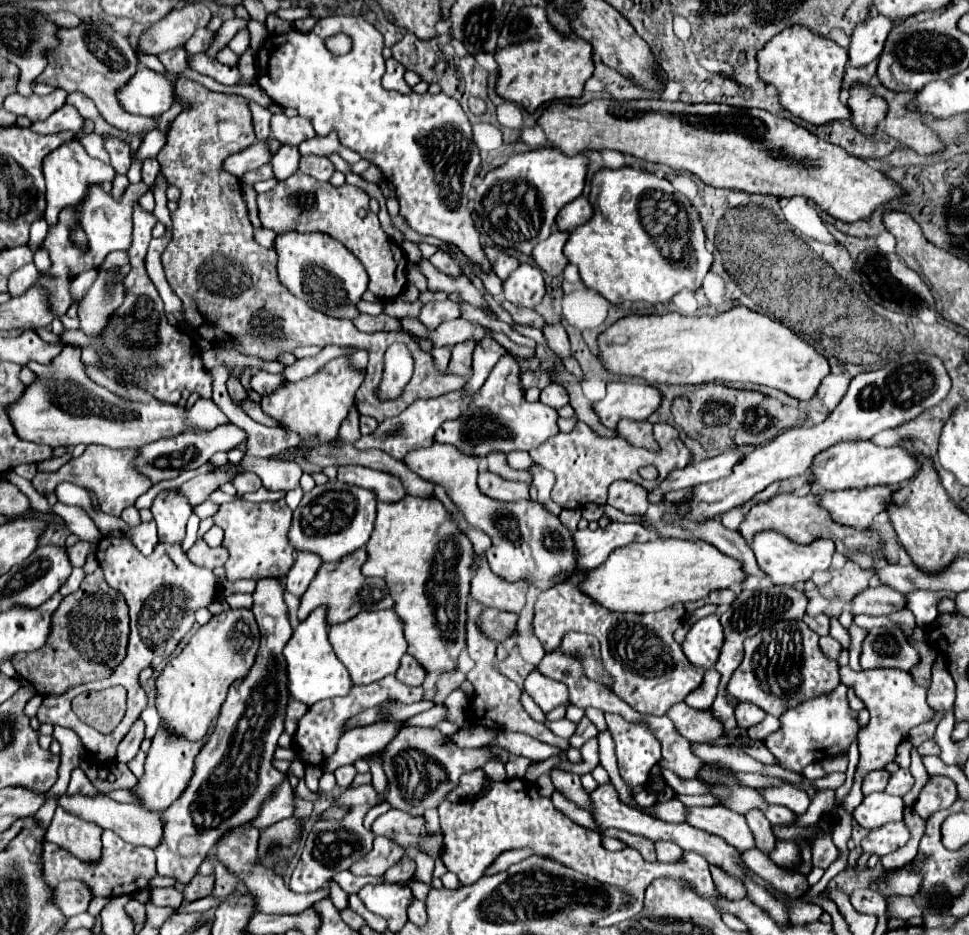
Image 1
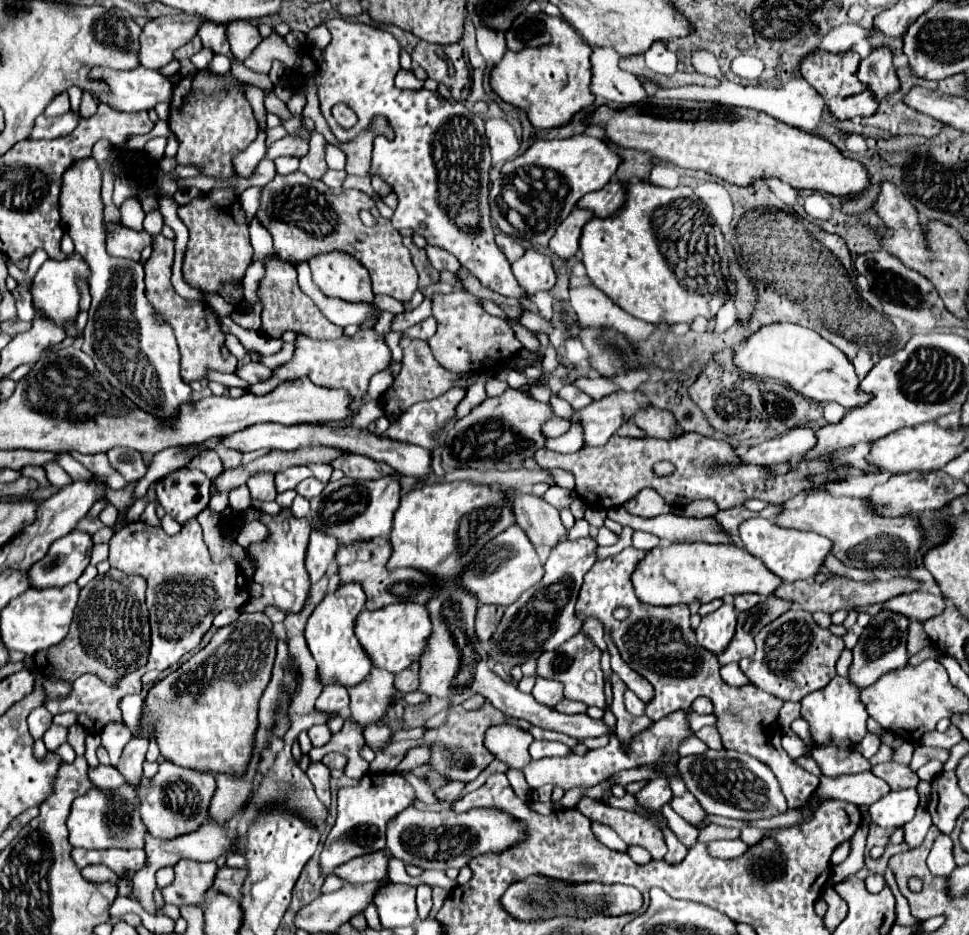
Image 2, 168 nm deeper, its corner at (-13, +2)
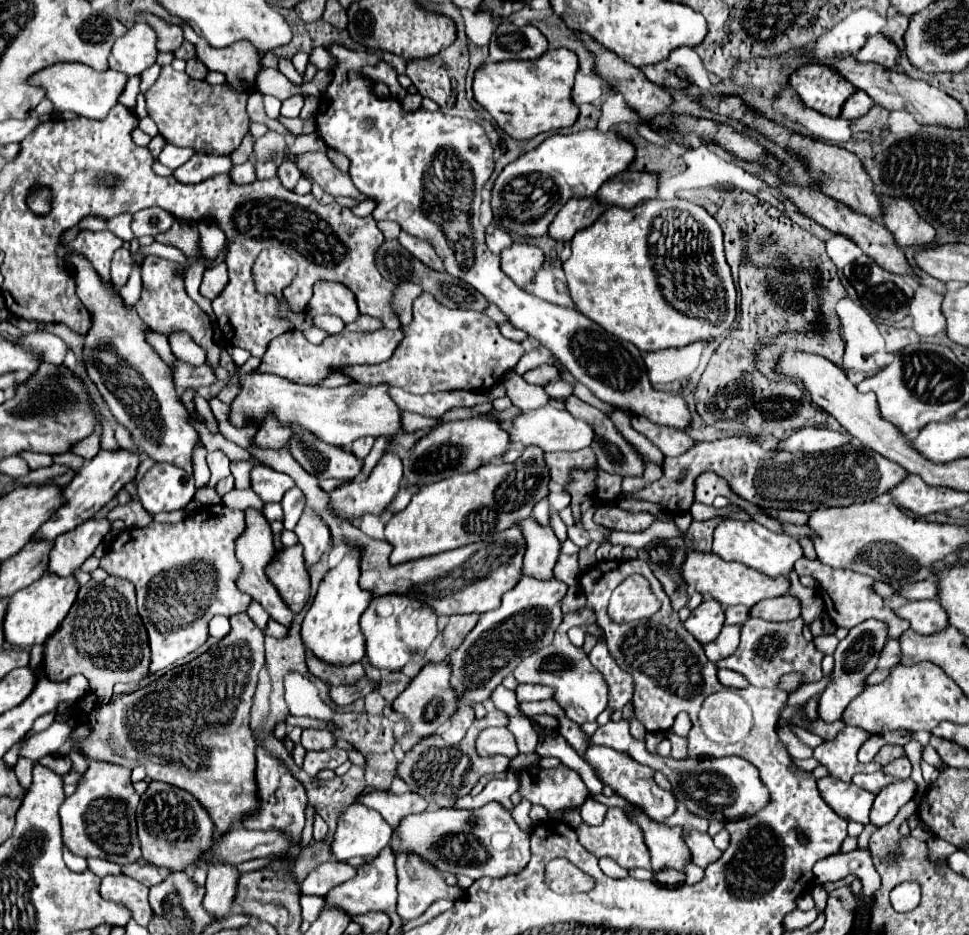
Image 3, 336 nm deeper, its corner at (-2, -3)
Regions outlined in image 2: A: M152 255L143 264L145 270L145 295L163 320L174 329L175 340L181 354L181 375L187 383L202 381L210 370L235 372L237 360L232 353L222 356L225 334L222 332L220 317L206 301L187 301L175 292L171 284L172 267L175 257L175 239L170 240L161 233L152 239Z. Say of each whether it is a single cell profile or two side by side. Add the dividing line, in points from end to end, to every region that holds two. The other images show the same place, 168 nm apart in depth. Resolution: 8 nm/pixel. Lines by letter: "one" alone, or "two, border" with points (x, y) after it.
A: one

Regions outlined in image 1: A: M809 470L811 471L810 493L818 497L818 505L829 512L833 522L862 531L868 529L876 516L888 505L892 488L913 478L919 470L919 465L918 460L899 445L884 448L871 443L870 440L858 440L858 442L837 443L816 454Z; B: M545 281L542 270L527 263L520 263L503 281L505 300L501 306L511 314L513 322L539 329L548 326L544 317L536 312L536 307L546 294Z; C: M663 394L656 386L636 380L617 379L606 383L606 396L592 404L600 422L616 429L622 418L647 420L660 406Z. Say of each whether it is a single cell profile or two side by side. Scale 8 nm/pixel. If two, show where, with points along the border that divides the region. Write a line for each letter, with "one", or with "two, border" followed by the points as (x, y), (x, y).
A: two, border (891, 488), (886, 485), (872, 485), (860, 489), (849, 488), (824, 491), (817, 496)
B: two, border (505, 300), (507, 299), (516, 306), (535, 309)
C: one

